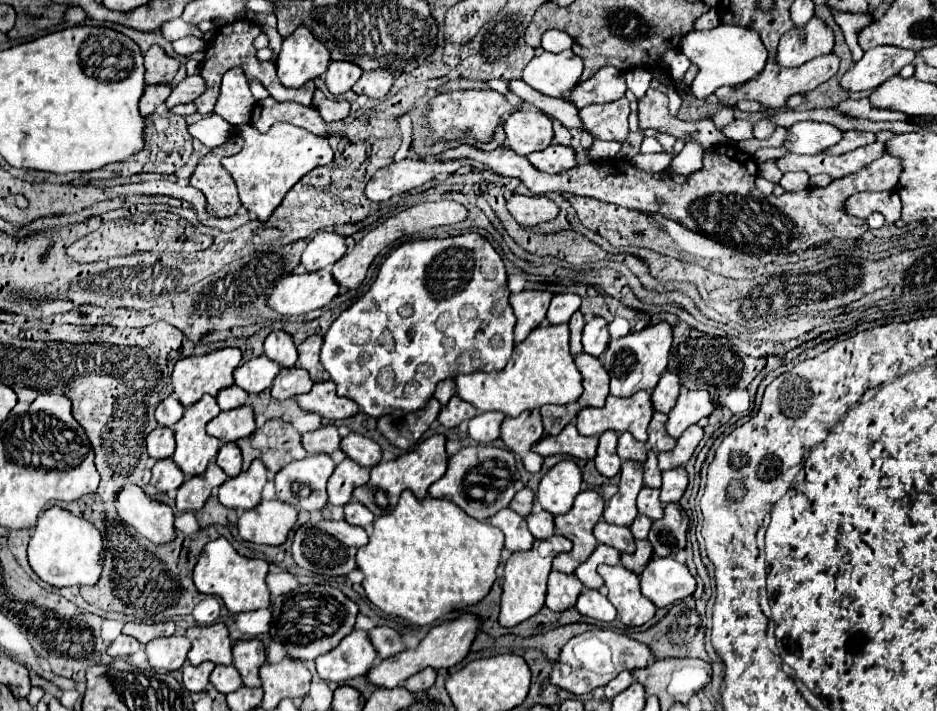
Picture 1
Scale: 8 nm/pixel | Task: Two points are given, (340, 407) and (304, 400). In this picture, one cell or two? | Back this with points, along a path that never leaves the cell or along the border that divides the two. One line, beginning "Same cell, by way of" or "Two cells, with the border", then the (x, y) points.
Same cell, by way of (322, 406)

